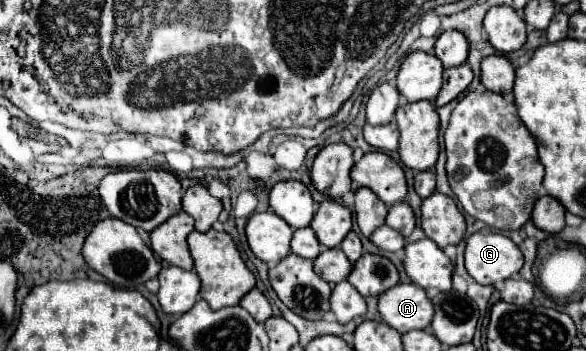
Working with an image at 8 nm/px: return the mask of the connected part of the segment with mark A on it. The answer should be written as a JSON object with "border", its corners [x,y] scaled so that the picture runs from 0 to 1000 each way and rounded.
{"border":[[[679,806],[655,829],[645,852],[645,886],[652,915],[679,949],[727,937],[741,897],[741,875],[727,846],[727,829],[706,806]]]}

